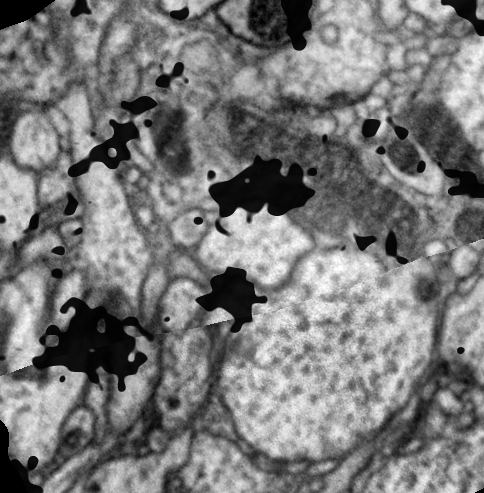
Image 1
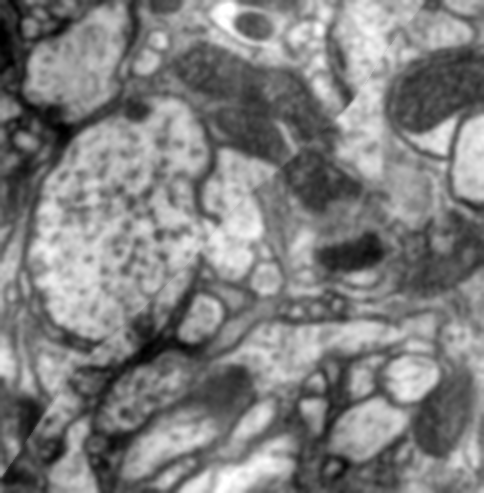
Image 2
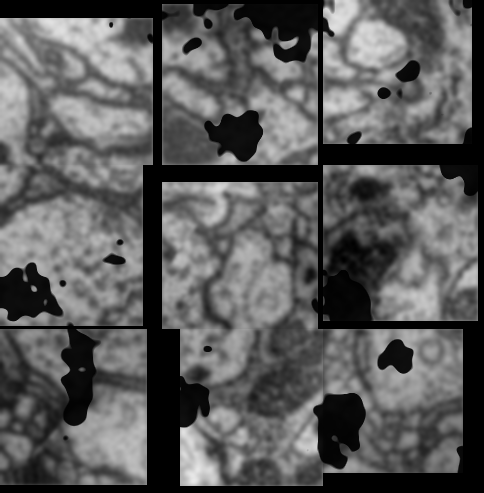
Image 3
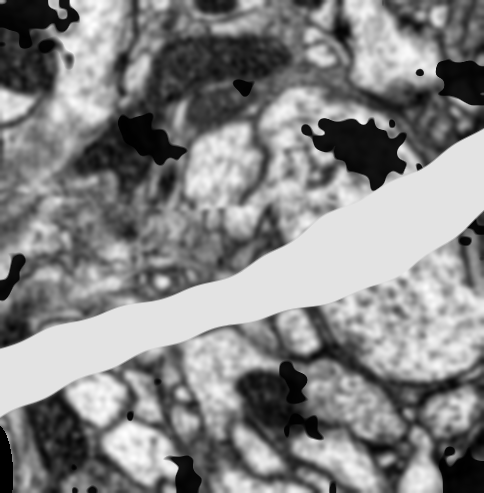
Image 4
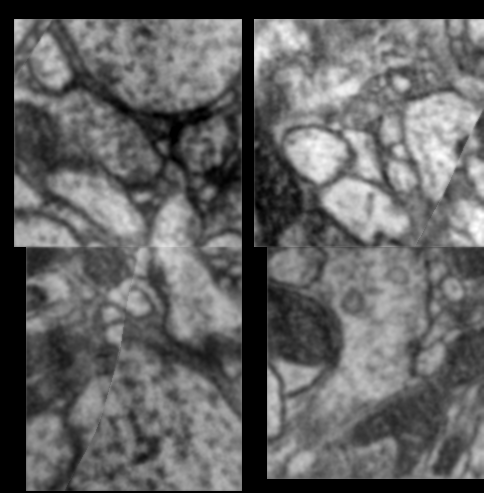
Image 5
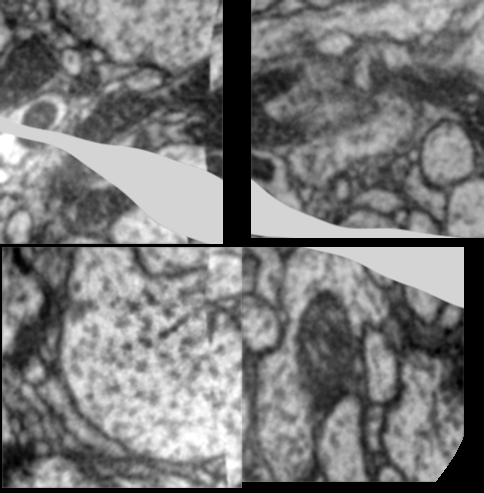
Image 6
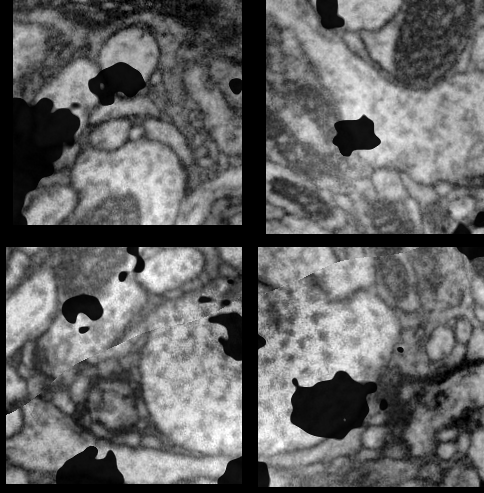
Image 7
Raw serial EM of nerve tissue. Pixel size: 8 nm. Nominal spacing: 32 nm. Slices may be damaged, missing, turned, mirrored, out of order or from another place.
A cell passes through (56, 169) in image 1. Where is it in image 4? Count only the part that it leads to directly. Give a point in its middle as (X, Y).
(147, 404)

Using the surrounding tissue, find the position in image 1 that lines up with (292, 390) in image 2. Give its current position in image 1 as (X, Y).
(77, 254)

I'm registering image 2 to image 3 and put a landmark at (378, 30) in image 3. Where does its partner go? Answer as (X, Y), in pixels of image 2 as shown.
(414, 391)

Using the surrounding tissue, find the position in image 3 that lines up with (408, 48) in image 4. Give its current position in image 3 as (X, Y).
(107, 446)

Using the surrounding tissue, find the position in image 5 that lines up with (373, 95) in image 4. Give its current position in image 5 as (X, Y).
(192, 351)

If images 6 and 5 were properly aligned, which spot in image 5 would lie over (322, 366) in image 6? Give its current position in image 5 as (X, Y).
(49, 143)

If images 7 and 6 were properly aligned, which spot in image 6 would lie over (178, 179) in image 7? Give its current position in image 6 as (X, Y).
(299, 254)

